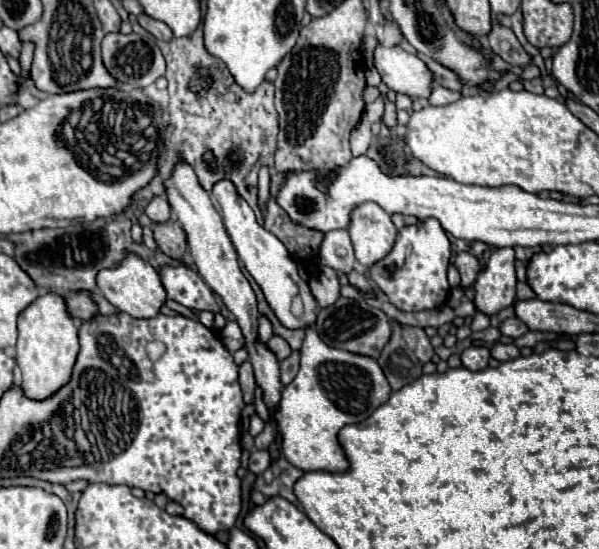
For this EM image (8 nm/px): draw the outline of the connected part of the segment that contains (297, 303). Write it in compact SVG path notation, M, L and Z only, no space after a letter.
M231 180L215 182L211 194L223 214L225 228L227 228L231 242L239 254L239 260L243 262L247 272L255 278L255 282L261 286L269 306L273 308L273 312L277 314L281 324L291 330L313 326L315 324L315 298L309 290L309 284L299 276L297 264L295 264L293 256L287 252L287 248L283 246L283 242L277 236L273 236L271 232L267 232L257 222L255 212L239 196L239 192Z

